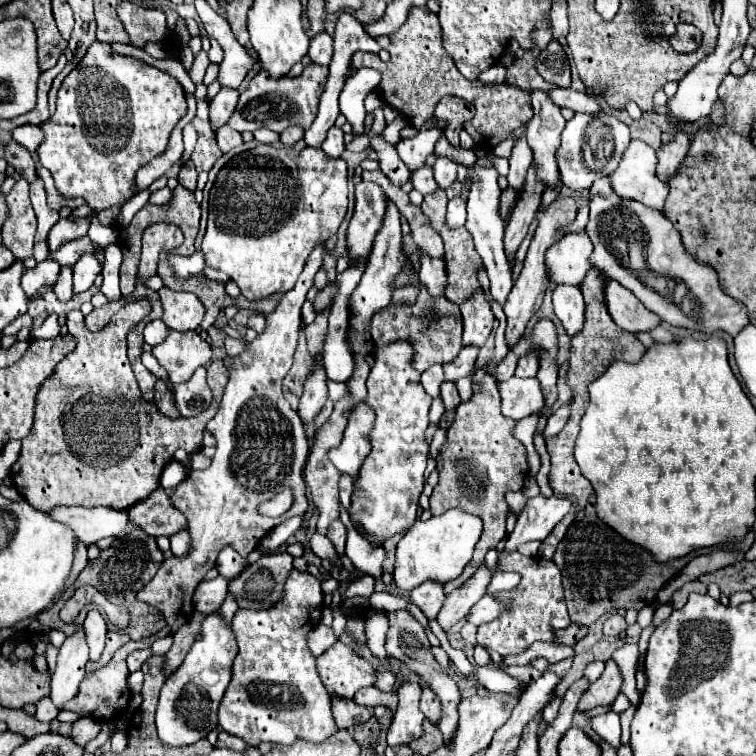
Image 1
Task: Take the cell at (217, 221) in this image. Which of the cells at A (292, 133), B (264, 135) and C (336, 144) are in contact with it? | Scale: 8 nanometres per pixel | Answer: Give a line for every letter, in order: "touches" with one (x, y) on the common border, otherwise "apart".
A: touches (285, 146)
B: touches (268, 144)
C: touches (328, 154)

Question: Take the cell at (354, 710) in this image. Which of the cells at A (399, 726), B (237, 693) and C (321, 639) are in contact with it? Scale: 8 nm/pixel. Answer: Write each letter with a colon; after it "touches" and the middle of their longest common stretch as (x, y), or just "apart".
A: apart
B: touches (333, 715)
C: apart

